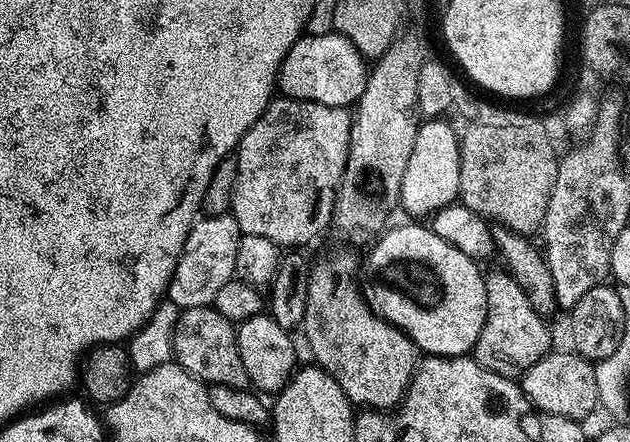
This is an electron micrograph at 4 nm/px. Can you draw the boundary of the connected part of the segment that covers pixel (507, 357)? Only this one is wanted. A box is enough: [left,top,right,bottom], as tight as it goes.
[473,268,552,379]

